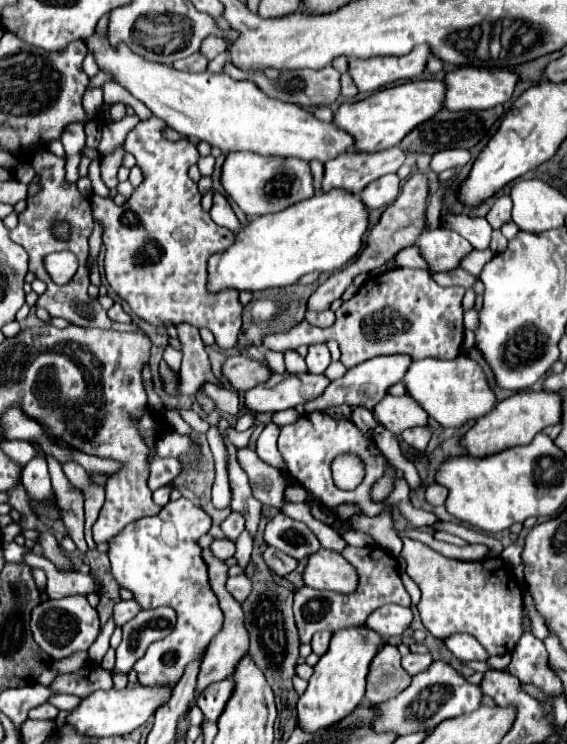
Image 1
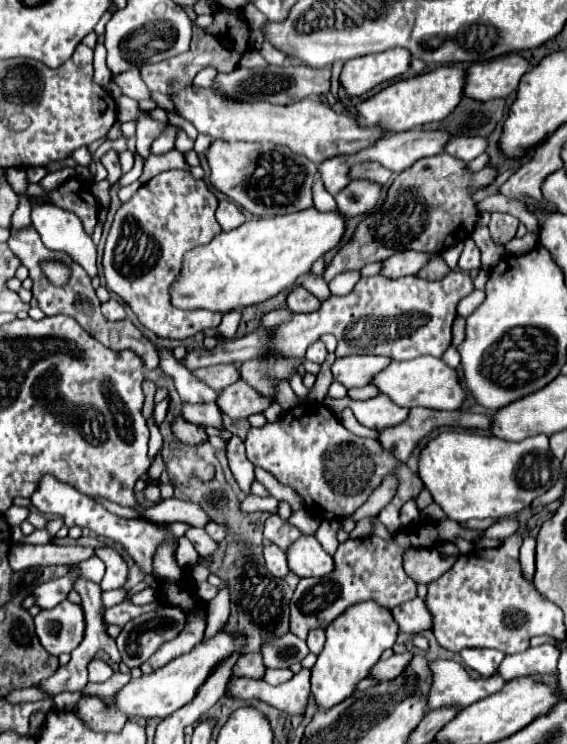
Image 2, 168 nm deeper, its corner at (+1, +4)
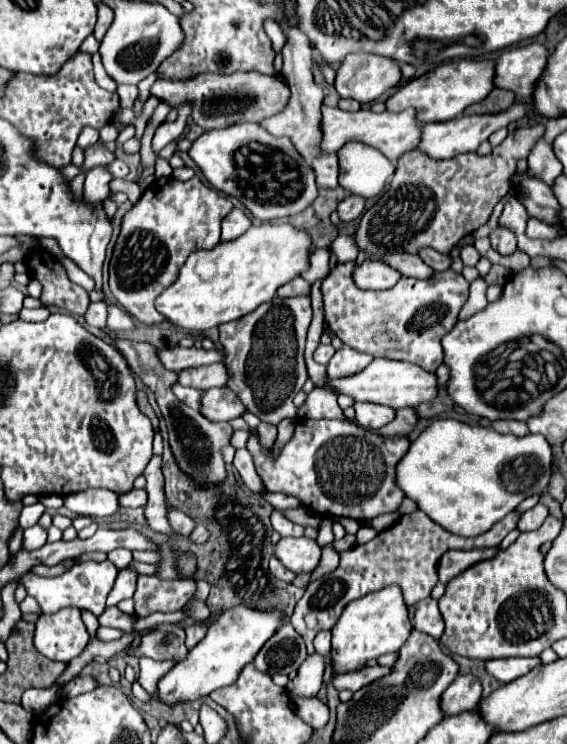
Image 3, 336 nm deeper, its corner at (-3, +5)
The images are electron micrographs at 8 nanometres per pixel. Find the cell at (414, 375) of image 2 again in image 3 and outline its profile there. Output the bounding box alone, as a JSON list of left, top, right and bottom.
[316,359,436,407]

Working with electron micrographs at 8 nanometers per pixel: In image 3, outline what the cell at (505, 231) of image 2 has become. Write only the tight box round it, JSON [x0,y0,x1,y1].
[490,227,516,255]

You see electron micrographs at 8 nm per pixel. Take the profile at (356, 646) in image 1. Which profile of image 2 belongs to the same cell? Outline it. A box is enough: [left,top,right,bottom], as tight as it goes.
[312,600,398,710]

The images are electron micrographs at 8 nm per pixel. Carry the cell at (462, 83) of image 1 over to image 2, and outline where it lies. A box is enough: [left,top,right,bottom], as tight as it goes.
[464,54,528,102]

